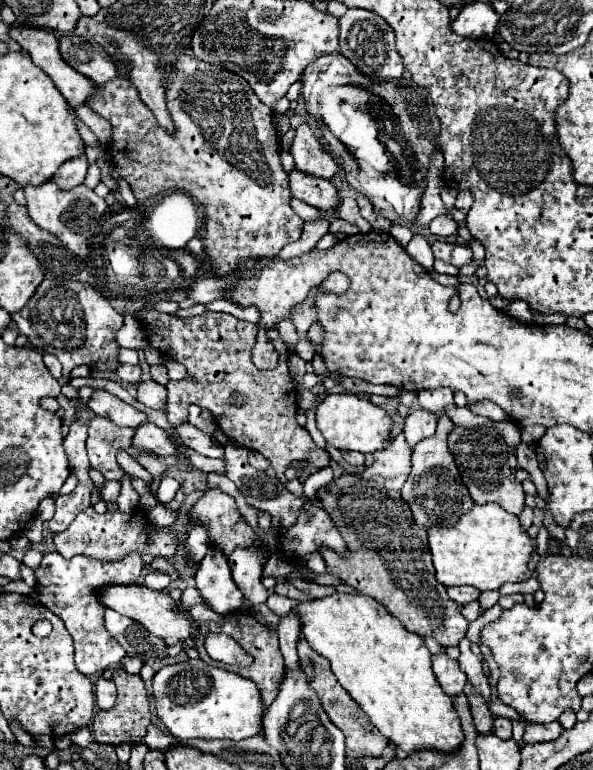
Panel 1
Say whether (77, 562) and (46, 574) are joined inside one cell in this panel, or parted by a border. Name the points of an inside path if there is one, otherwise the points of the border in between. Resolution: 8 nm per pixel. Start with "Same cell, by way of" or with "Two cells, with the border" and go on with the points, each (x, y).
Same cell, by way of (63, 581), (49, 576)

